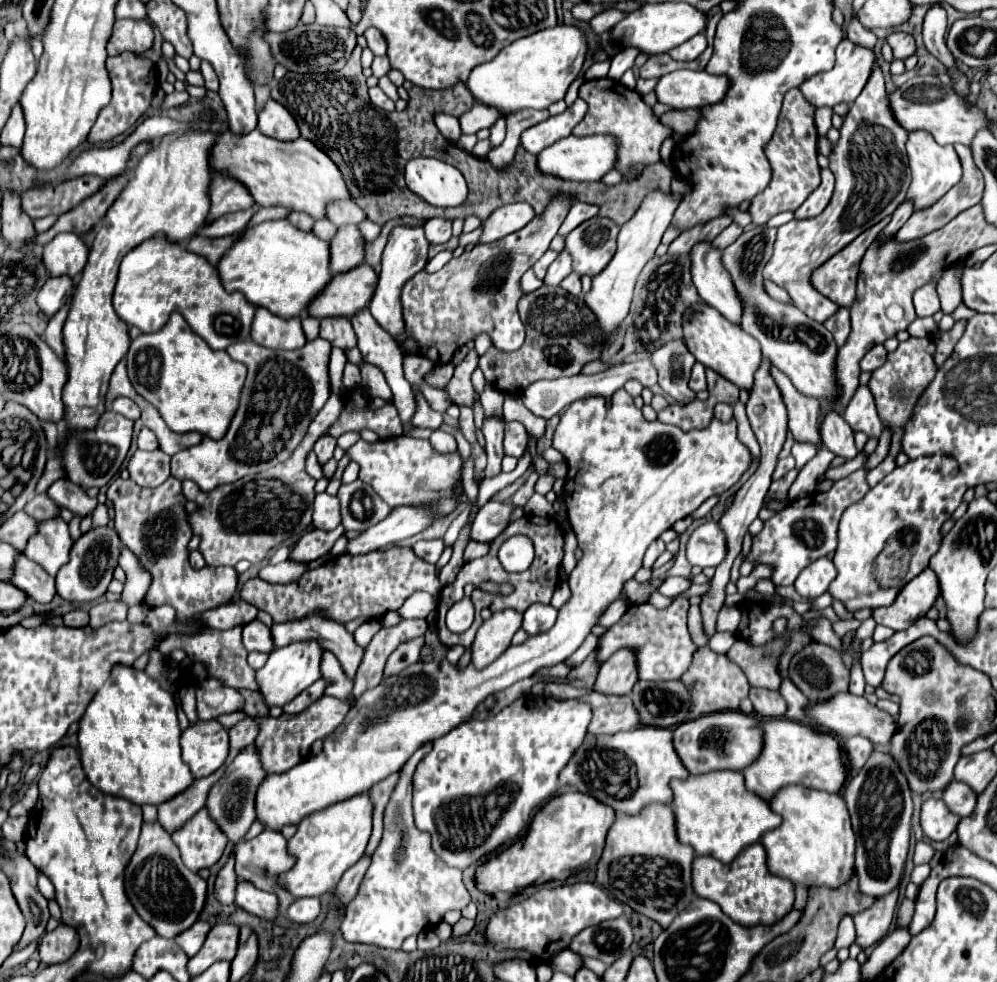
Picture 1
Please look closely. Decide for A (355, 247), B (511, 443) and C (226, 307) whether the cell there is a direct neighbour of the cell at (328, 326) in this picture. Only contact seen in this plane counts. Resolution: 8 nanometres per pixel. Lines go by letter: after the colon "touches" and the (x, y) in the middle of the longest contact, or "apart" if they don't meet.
A: apart
B: apart
C: apart

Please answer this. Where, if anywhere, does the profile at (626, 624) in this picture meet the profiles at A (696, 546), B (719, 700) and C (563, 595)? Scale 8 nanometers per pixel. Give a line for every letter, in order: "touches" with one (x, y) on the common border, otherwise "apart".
A: apart
B: touches (688, 663)
C: apart

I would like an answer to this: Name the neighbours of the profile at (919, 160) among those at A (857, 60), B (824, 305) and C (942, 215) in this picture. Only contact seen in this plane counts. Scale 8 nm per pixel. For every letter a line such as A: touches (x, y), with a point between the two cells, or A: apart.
A: apart
B: touches (908, 164)
C: touches (950, 187)

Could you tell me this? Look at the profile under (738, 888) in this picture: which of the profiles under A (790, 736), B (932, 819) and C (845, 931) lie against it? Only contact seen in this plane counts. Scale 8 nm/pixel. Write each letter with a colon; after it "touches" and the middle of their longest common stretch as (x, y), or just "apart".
A: apart
B: apart
C: apart

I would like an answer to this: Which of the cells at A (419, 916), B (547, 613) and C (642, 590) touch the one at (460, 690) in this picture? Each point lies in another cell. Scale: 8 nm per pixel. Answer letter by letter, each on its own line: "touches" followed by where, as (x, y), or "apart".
A: touches (415, 752)
B: touches (549, 628)
C: touches (626, 581)

